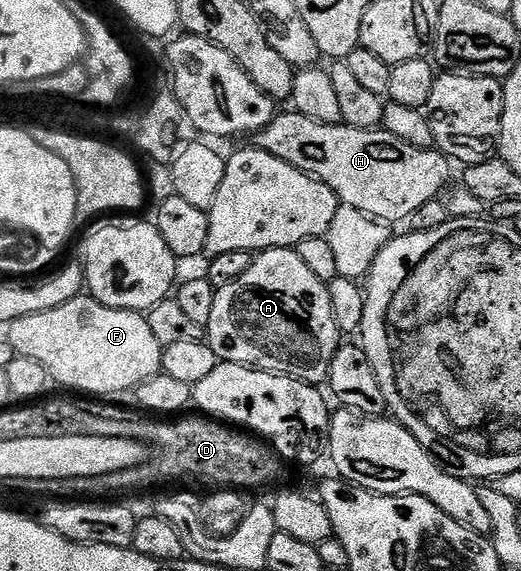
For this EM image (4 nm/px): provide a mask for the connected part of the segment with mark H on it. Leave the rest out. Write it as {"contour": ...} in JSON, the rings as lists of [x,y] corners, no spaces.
{"contour":[[[298,113],[290,114],[280,114],[267,130],[256,131],[253,136],[254,146],[260,151],[273,153],[273,157],[281,157],[281,161],[289,161],[289,165],[329,185],[342,206],[361,209],[361,213],[372,215],[374,219],[381,219],[388,225],[395,225],[398,219],[410,220],[417,209],[425,205],[425,201],[440,198],[439,190],[446,185],[451,175],[452,160],[438,149],[414,147],[382,129],[353,129],[344,122],[322,123]]]}

